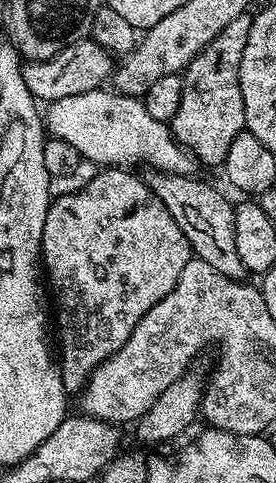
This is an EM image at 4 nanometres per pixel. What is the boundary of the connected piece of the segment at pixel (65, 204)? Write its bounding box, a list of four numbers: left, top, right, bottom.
[41,167,191,395]

